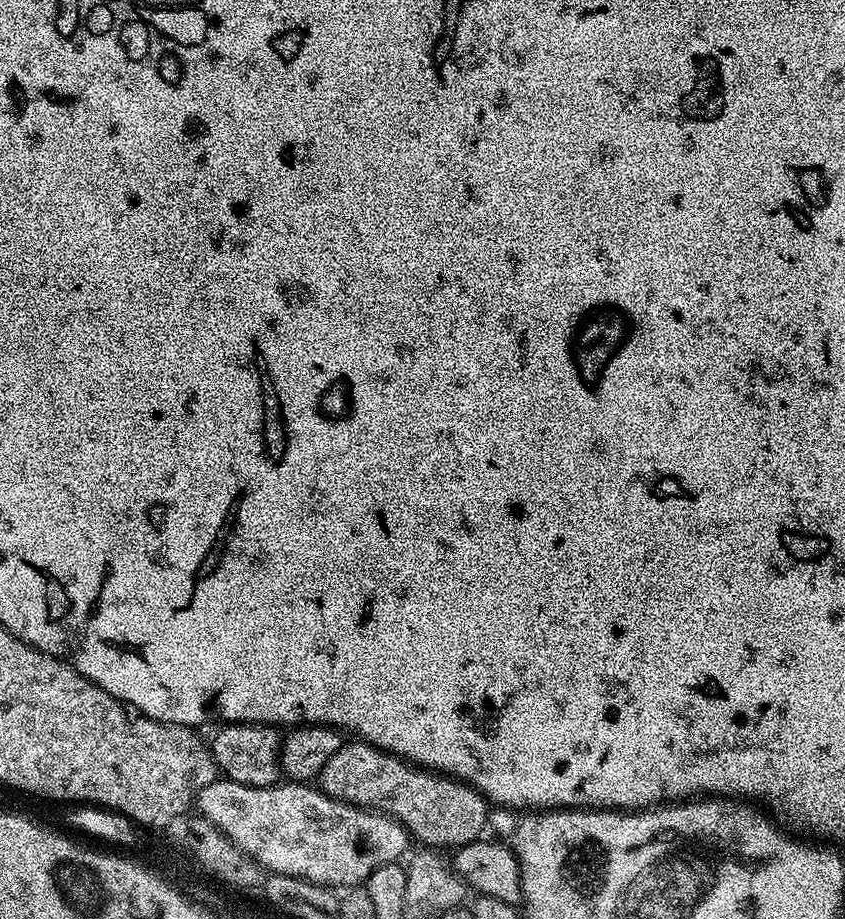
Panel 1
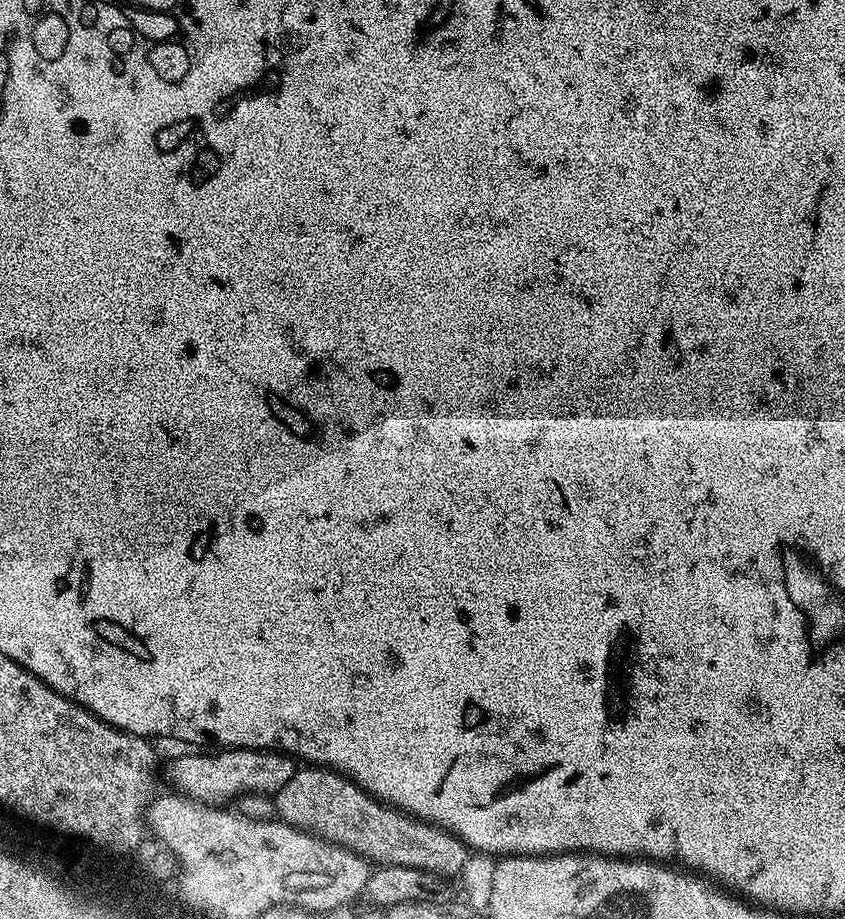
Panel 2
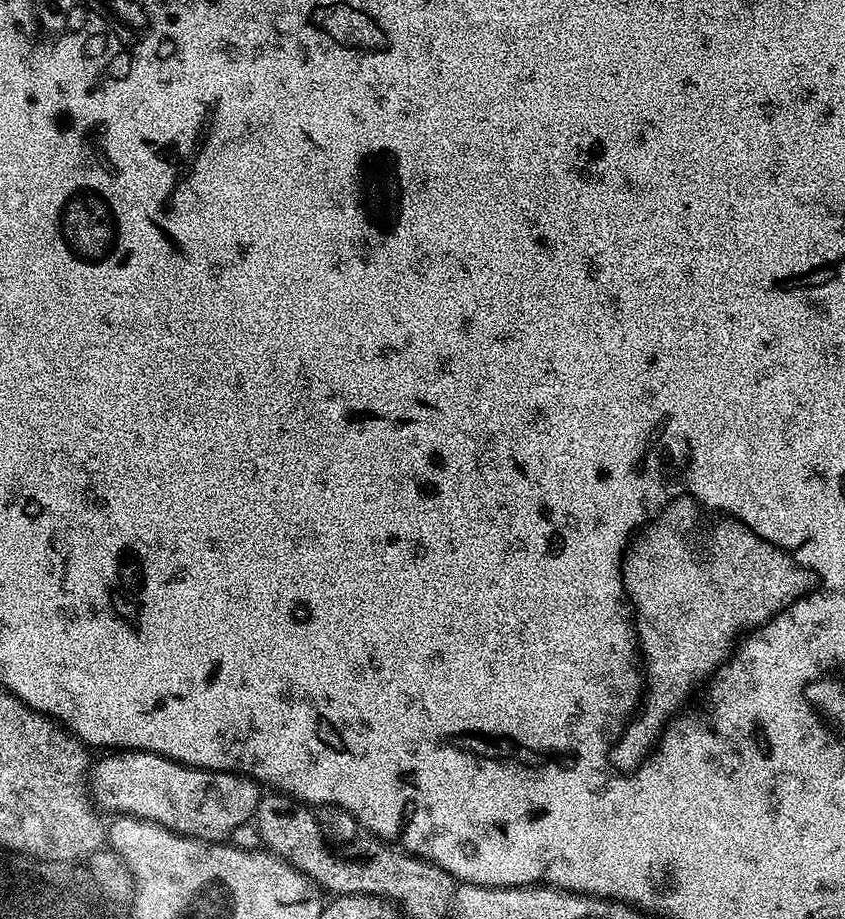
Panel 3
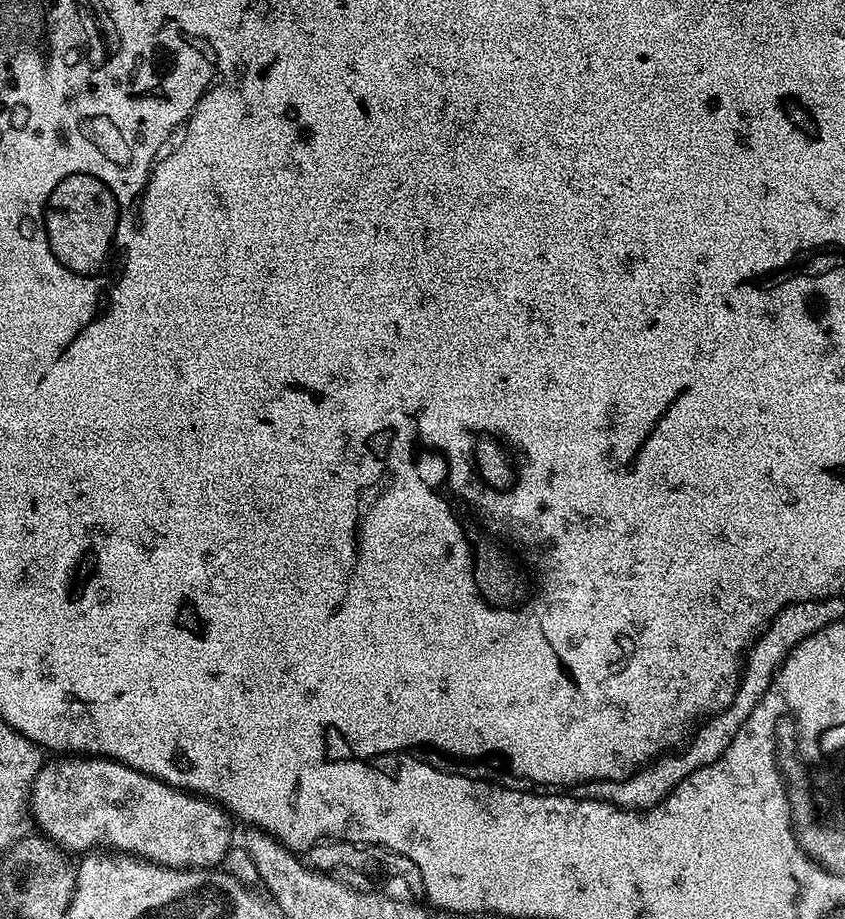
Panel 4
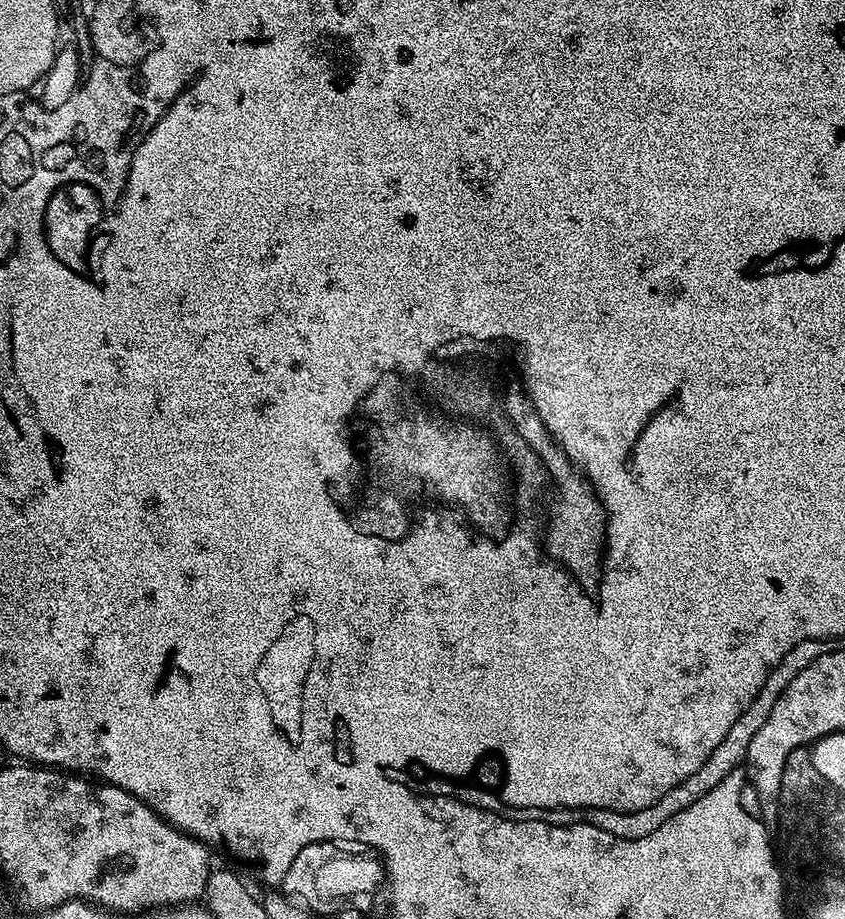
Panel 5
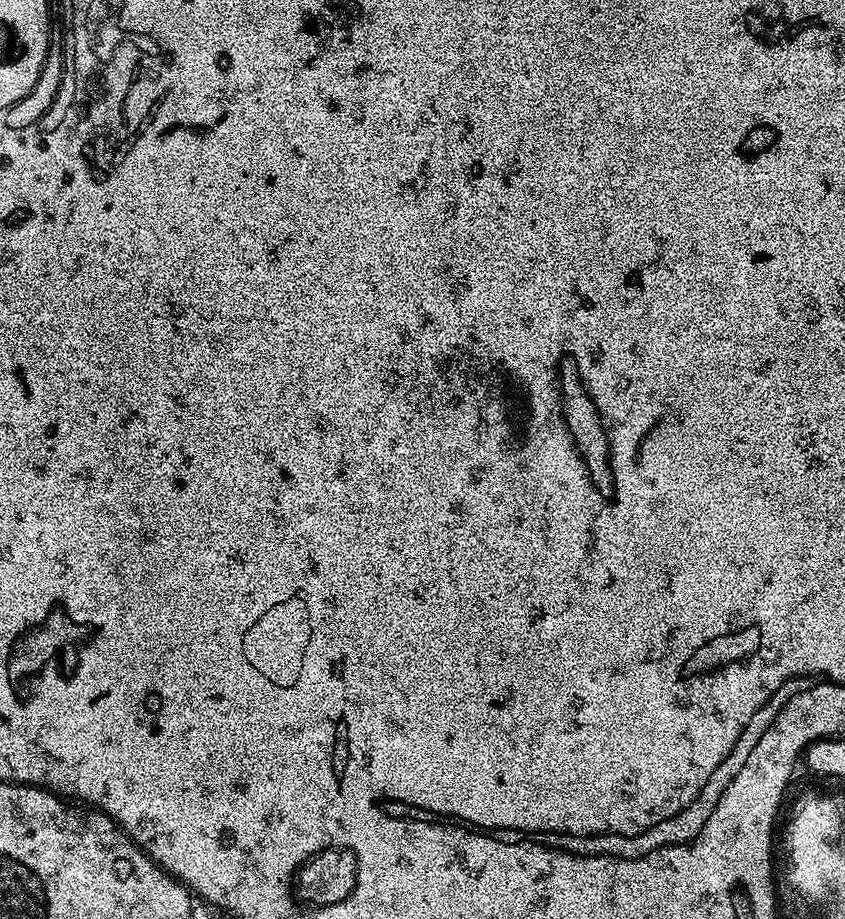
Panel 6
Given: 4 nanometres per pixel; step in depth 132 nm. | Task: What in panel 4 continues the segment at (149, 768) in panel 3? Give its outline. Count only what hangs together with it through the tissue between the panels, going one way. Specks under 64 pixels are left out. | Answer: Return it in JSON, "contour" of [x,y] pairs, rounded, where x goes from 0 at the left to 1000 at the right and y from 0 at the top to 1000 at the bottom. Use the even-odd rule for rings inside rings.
{"contour":[[[76,820],[70,825],[62,825],[49,836],[47,841],[43,843],[43,850],[38,852],[38,864],[36,867],[36,888],[51,905],[56,913],[63,918],[76,924],[82,929],[103,928],[105,925],[131,925],[137,929],[155,929],[166,933],[167,936],[176,936],[180,940],[191,940],[198,945],[253,945],[264,941],[267,934],[267,927],[277,919],[275,913],[276,889],[262,875],[254,871],[247,871],[245,866],[234,866],[226,862],[219,862],[215,857],[201,855],[195,849],[188,849],[181,844],[168,842],[154,834],[149,834],[138,827],[129,827],[127,823],[102,823],[98,820]]]}

